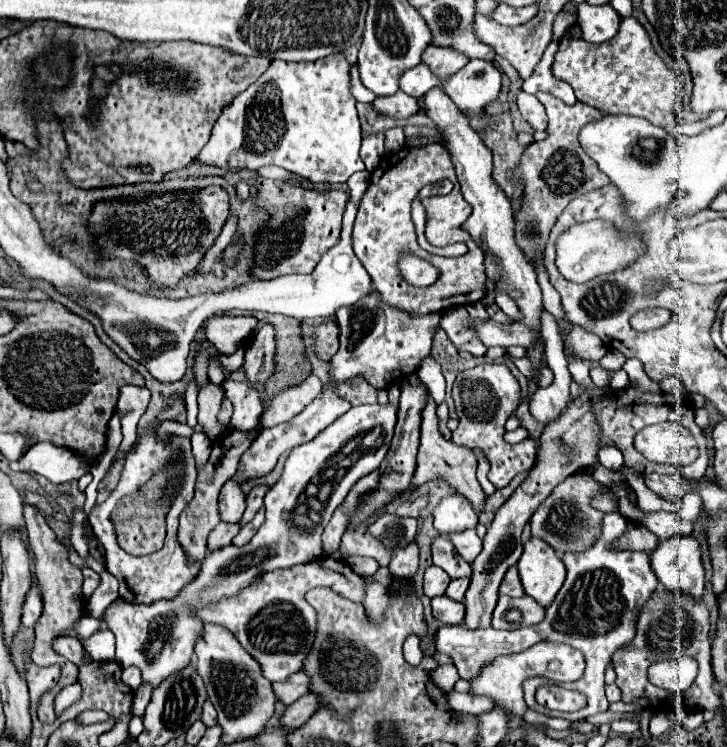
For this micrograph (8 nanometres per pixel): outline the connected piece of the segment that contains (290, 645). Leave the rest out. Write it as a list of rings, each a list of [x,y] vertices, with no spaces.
[[[317,558],[307,564],[265,572],[261,580],[253,582],[245,592],[225,598],[219,604],[199,612],[203,622],[225,626],[235,634],[241,646],[261,664],[263,676],[271,682],[285,682],[291,674],[303,668],[303,660],[309,656],[317,638],[317,612],[305,600],[305,594],[315,586],[327,586],[337,590],[343,598],[363,602],[365,590],[371,582],[389,586],[393,580],[389,568],[379,568],[373,576],[359,576],[343,560]]]

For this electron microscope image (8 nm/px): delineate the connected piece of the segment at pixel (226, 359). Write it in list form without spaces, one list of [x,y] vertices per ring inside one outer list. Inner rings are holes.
[[[237,350],[235,354],[231,354],[231,356],[221,356],[221,362],[223,362],[223,366],[225,368],[229,368],[231,372],[233,370],[239,370],[241,368],[241,364],[243,364],[243,350]]]

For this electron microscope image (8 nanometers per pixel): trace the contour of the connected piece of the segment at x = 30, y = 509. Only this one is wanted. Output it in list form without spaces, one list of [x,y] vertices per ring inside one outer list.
[[[23,502],[23,518],[25,518],[27,538],[29,538],[29,548],[33,552],[37,586],[39,586],[39,592],[41,592],[41,598],[43,598],[43,614],[37,620],[37,626],[35,626],[35,648],[31,652],[31,660],[37,666],[51,666],[51,664],[61,666],[61,678],[59,678],[57,686],[41,698],[41,704],[39,704],[39,710],[37,710],[39,720],[45,722],[45,724],[51,724],[51,722],[55,722],[55,712],[53,712],[55,694],[63,686],[73,684],[77,680],[77,674],[79,674],[79,670],[73,662],[65,660],[61,654],[57,654],[53,650],[53,642],[63,634],[63,630],[73,628],[73,624],[79,618],[83,618],[83,614],[85,614],[85,598],[83,598],[83,590],[81,590],[83,574],[81,574],[81,568],[77,568],[69,562],[67,548],[61,542],[57,542],[55,532],[49,528],[49,524],[43,518],[43,512],[37,506],[33,506],[29,502]]]

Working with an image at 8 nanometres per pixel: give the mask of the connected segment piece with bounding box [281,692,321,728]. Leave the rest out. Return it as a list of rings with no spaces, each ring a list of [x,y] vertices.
[[[309,692],[309,694],[301,696],[301,700],[297,700],[297,702],[287,706],[287,710],[285,710],[283,718],[281,718],[281,724],[299,728],[315,714],[315,710],[319,706],[321,706],[321,698],[315,692]]]

